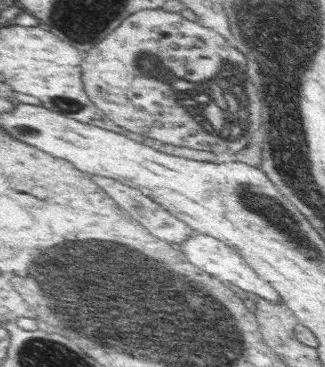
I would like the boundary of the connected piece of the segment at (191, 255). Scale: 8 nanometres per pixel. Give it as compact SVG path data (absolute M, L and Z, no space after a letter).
M199 233L199 235L193 235L193 237L189 237L187 241L183 241L181 247L183 247L183 253L187 255L187 259L189 259L193 265L201 267L203 271L225 284L221 285L220 283L209 282L211 285L208 285L208 287L225 287L227 286L225 282L228 282L228 284L233 283L233 285L237 285L239 289L245 289L245 291L249 291L249 293L253 293L253 295L259 295L259 297L263 297L263 299L269 299L269 301L273 301L273 303L279 301L279 293L277 293L269 283L265 283L263 279L259 279L259 275L255 275L255 271L251 269L251 265L233 251L233 249L225 247L221 241L217 241L217 239L209 237L209 235L201 235L201 233Z

